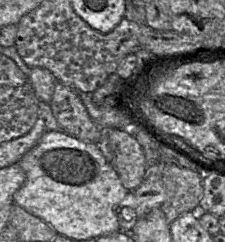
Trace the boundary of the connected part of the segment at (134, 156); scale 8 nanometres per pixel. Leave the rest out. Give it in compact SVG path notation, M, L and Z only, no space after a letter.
M111 128L108 139L112 166L127 190L134 190L146 178L147 160L134 136L124 130Z

